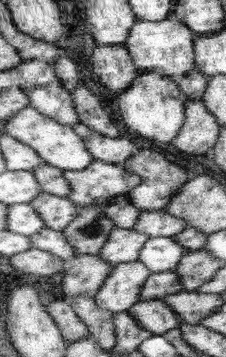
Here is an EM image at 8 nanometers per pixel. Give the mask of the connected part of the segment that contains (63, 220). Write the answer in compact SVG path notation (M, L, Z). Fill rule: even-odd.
M46 192L37 194L28 204L39 214L44 227L53 231L65 229L78 212L78 208L69 198Z

